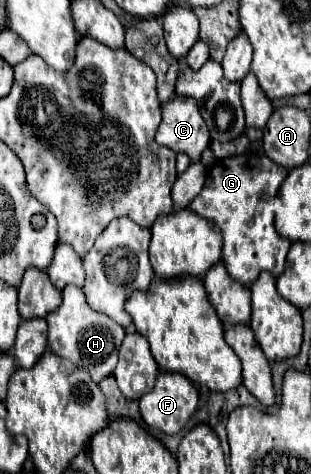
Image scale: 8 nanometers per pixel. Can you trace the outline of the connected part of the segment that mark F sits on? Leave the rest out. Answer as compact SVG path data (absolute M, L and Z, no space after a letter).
M162 371L150 393L140 397L142 419L168 435L178 433L198 405L196 385L180 375Z

